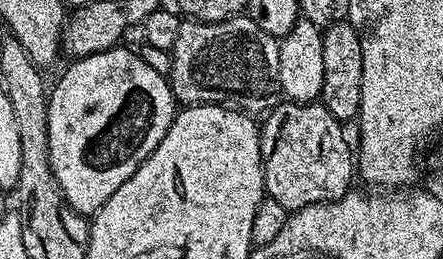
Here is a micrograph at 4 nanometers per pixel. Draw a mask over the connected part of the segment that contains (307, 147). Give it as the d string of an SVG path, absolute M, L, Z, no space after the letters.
M322 102L276 104L260 126L264 192L289 213L343 197L355 179L355 155L343 129Z

